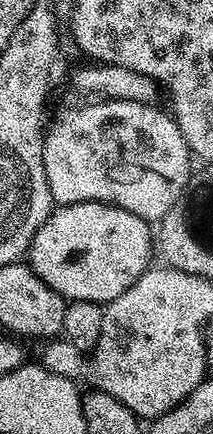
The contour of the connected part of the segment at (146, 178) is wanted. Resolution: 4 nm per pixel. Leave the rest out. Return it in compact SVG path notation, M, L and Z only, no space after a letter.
M104 99L90 102L90 105L77 105L59 114L57 122L48 126L43 147L43 167L47 171L47 183L54 204L62 206L80 201L104 201L106 205L122 207L145 205L148 220L160 222L167 211L171 211L171 207L181 200L191 176L191 154L179 127L172 116L164 108L157 109L156 104Z

